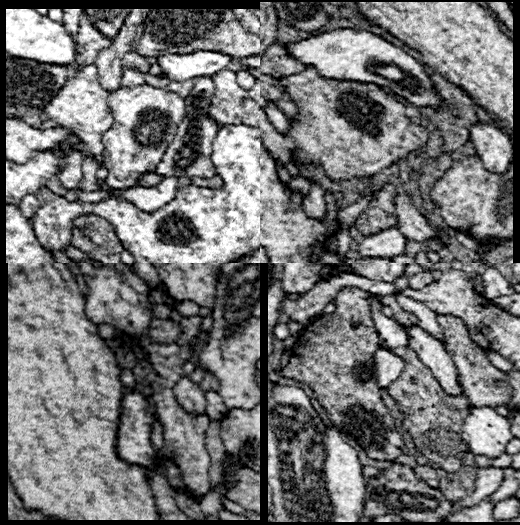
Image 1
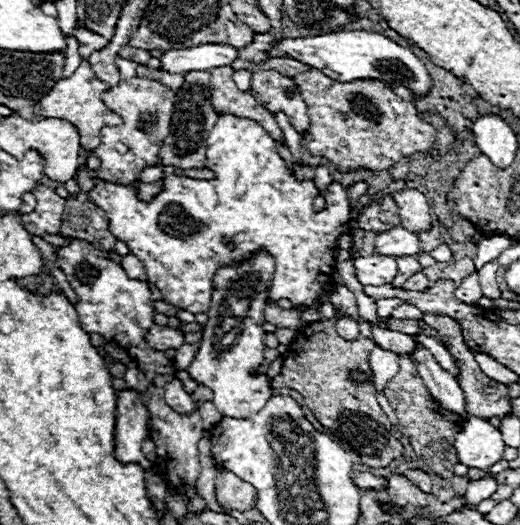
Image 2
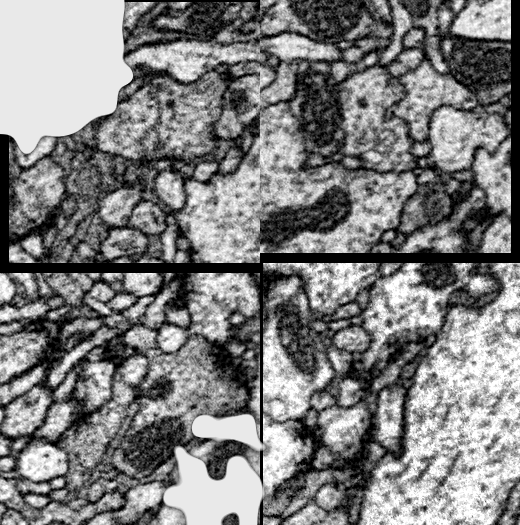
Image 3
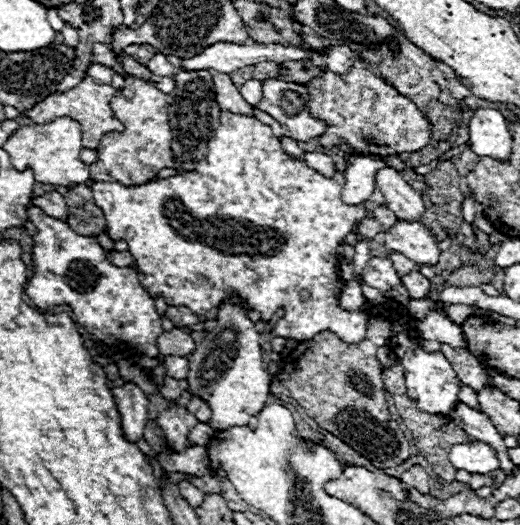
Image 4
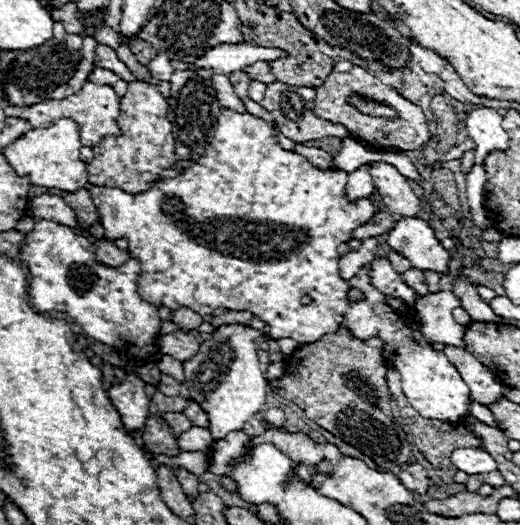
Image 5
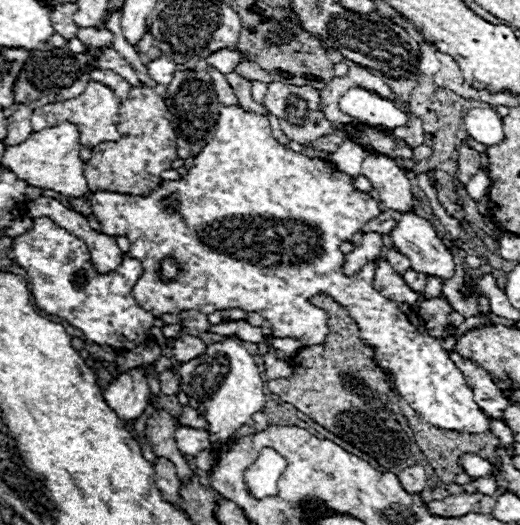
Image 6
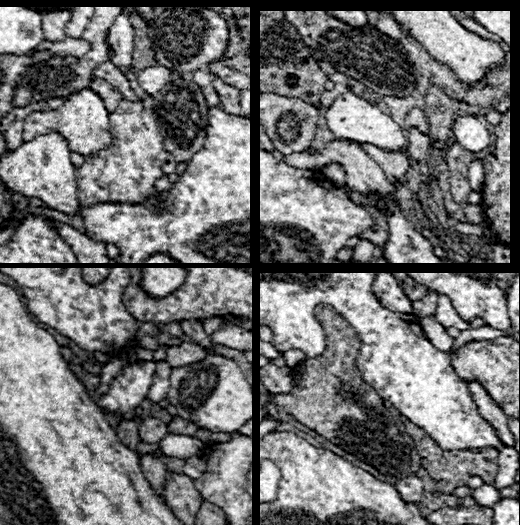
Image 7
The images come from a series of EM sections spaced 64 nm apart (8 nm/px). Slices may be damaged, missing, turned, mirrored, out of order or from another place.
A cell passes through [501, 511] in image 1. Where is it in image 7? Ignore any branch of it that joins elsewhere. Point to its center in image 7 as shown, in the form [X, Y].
[510, 515]

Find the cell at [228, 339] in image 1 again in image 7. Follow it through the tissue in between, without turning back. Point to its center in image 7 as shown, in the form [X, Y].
[216, 394]

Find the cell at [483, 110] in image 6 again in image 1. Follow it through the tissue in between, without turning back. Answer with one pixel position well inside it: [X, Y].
[495, 149]

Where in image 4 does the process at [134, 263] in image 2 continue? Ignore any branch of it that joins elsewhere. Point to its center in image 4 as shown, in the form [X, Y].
[121, 259]

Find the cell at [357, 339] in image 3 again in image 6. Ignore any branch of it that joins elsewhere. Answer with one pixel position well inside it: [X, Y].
[186, 348]

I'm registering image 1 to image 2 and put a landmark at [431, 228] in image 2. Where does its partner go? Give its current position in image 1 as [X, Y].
[424, 230]

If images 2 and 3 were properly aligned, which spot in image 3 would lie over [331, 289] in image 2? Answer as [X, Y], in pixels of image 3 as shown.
[188, 299]

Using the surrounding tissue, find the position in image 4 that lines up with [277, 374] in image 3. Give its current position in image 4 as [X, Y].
[244, 375]

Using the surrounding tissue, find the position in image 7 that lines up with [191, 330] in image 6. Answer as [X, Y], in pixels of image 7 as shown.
[183, 335]

